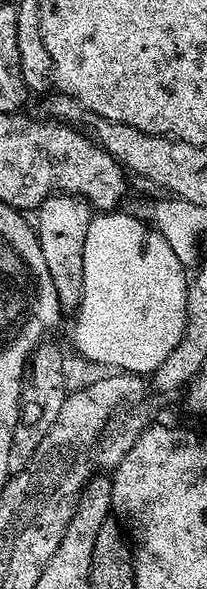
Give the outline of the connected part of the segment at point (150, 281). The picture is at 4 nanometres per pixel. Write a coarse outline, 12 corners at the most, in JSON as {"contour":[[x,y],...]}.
{"contour":[[131,212],[86,232],[72,342],[151,375],[184,331],[189,279]]}

